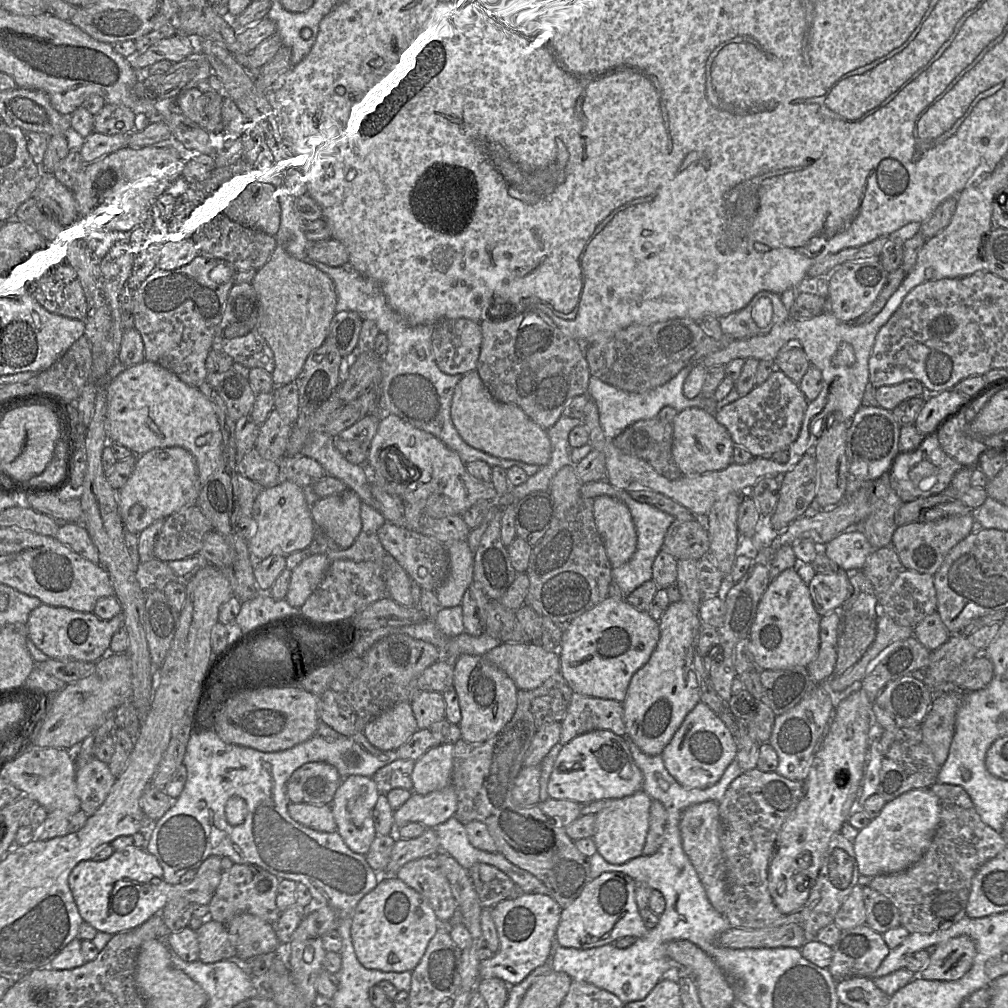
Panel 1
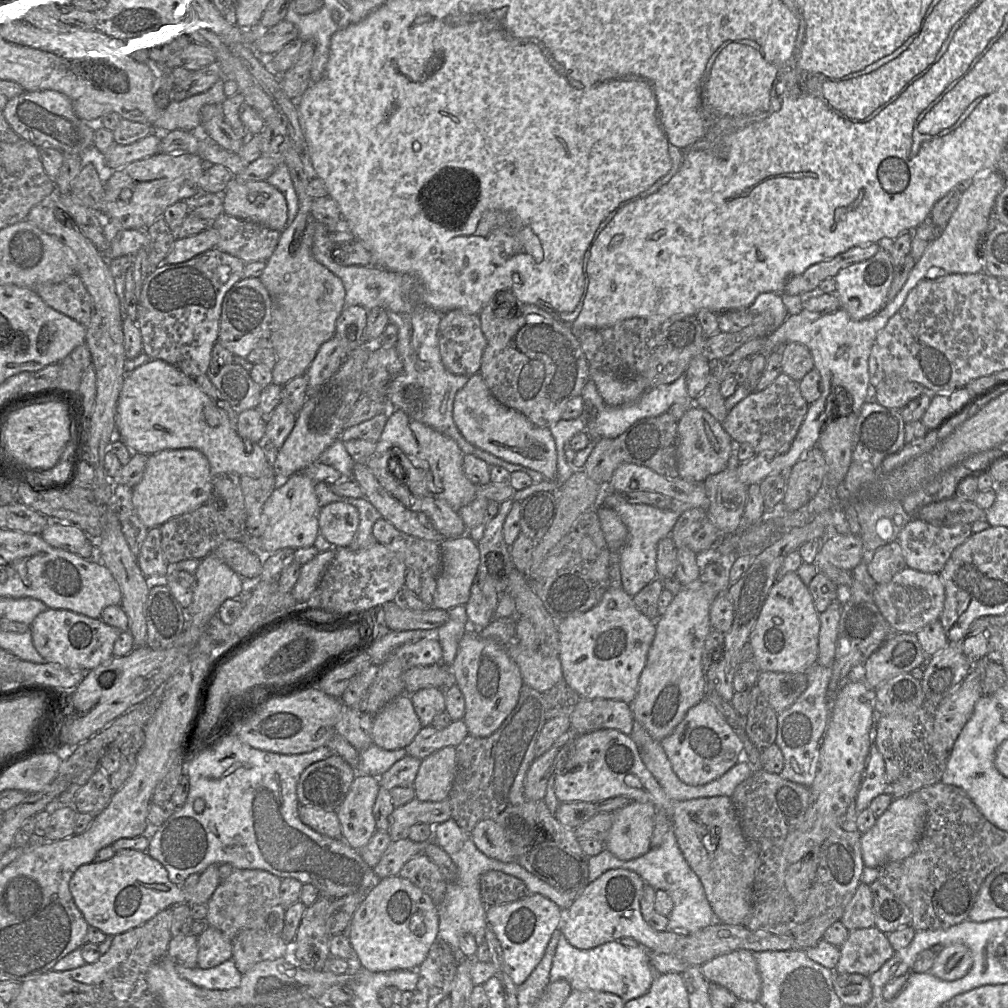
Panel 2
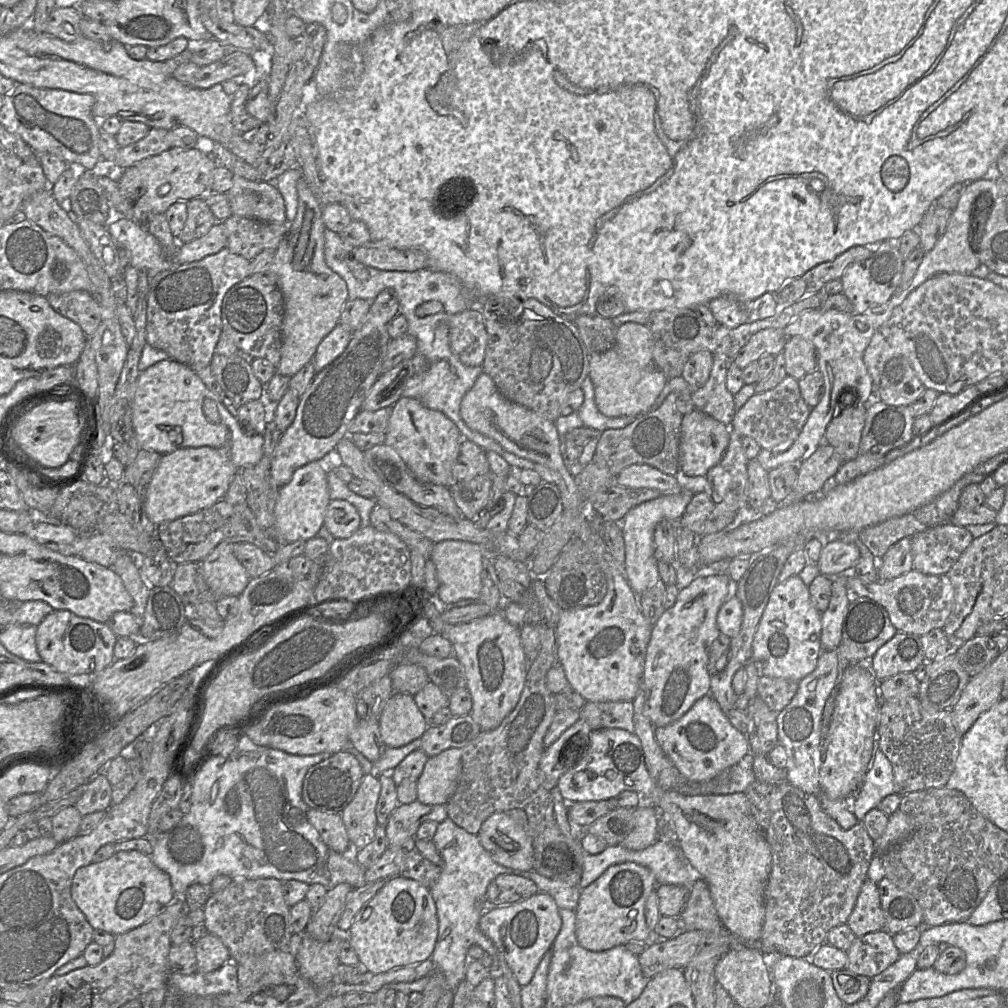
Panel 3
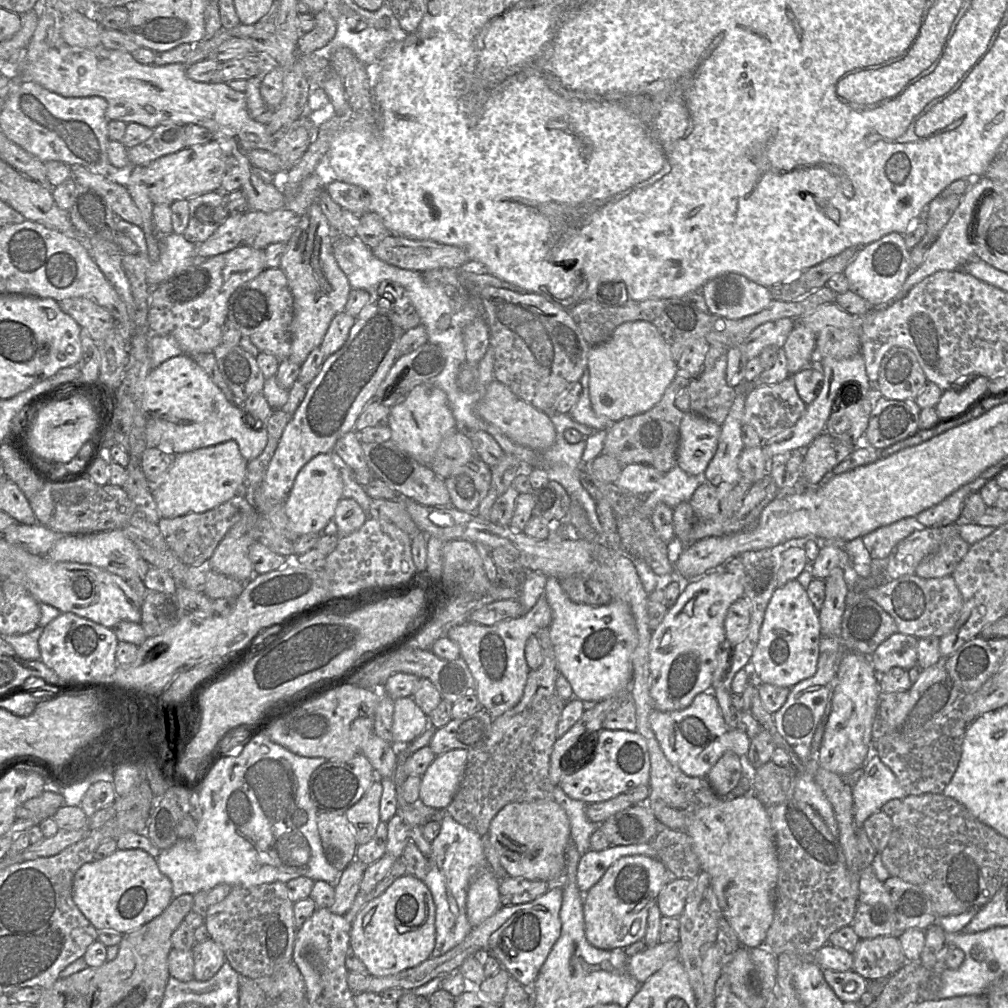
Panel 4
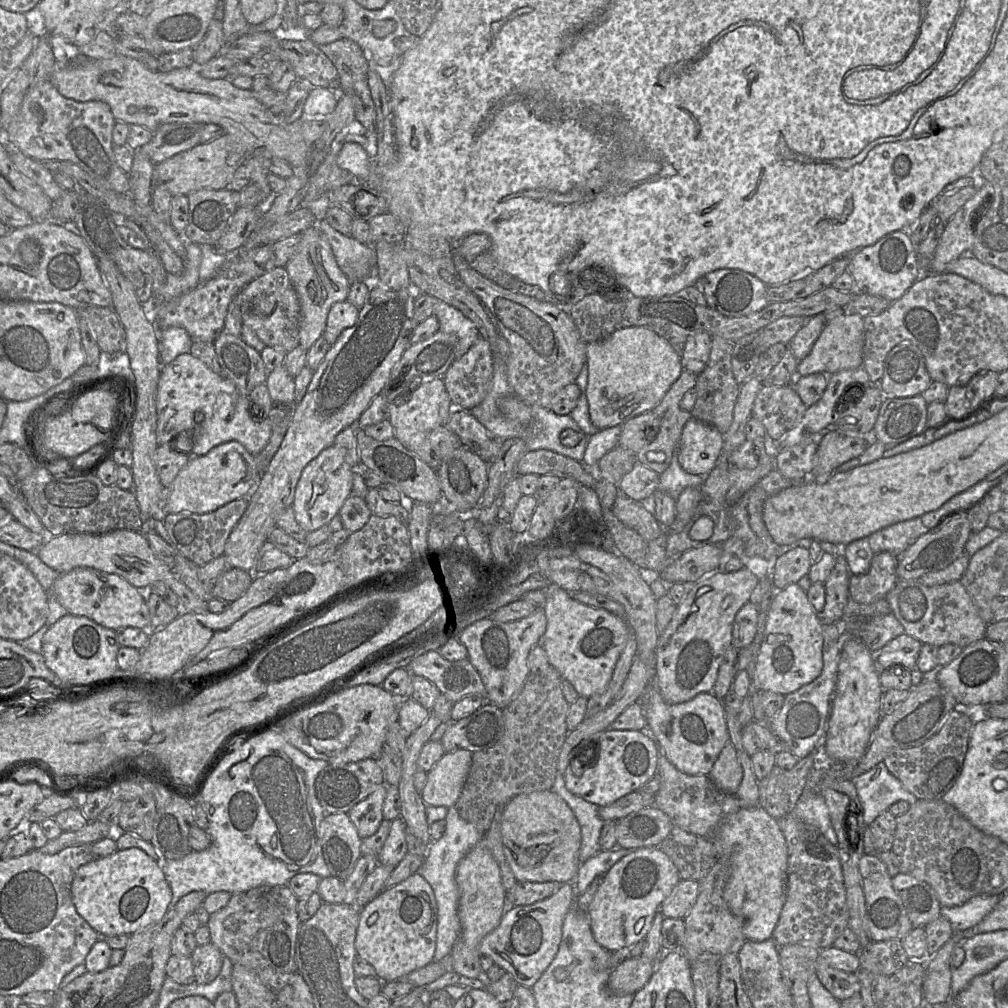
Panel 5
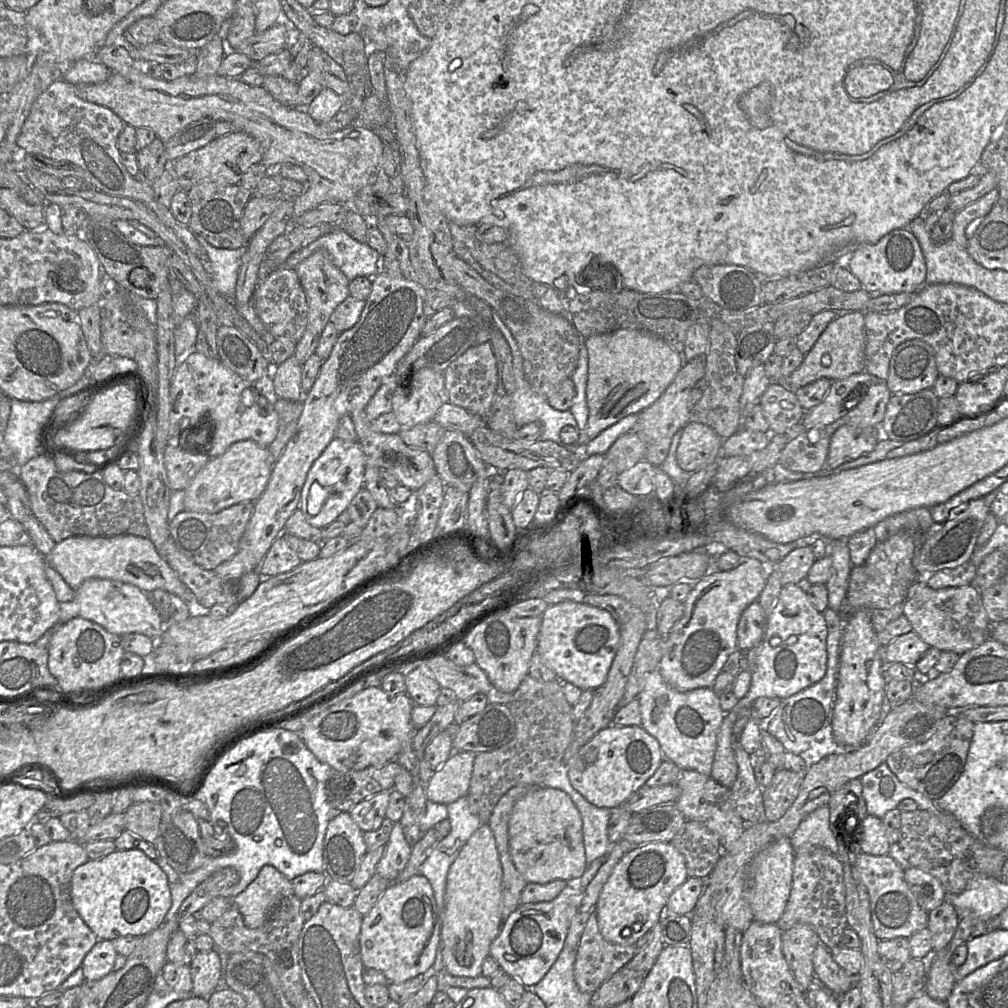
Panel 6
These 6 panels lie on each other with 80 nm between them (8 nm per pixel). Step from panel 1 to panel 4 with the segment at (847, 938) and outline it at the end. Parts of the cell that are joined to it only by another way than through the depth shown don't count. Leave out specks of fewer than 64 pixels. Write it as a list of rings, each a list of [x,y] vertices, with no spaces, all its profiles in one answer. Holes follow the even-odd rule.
[[[892,936],[861,939],[852,954],[853,971],[868,981],[886,980],[907,962],[899,938]]]

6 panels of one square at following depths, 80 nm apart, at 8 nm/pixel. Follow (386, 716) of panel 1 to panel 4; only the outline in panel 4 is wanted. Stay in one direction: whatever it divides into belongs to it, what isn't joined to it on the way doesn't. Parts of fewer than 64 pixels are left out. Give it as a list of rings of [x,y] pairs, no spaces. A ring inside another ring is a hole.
[[[412,697],[394,700],[392,724],[393,743],[398,747],[407,745],[428,728],[429,716],[415,703]]]

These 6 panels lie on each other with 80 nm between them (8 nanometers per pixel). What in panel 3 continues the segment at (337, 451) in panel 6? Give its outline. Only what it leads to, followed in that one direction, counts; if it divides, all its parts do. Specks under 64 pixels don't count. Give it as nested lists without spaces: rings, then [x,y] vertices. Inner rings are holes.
[[[322,460],[313,461],[297,469],[290,481],[278,490],[274,508],[276,541],[280,544],[315,538],[324,525],[326,509],[331,501],[327,474],[328,467]]]

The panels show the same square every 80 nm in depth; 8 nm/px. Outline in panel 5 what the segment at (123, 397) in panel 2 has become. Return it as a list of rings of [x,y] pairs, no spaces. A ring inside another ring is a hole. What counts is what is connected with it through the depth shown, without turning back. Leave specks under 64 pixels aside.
[[[190,353],[179,355],[160,369],[156,441],[159,446],[170,444],[174,450],[190,456],[205,455],[217,445],[238,441],[250,454],[257,456],[270,440],[271,424],[269,418],[252,418],[251,405],[249,396],[239,393],[230,380],[214,373]]]

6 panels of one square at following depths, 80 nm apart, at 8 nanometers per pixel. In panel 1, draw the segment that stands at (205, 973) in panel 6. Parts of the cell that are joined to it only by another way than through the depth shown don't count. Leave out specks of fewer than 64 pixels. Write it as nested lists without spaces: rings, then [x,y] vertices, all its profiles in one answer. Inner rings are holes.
[[[208,919],[196,930],[196,934],[199,946],[198,960],[201,962],[215,963],[236,958],[236,950],[226,924]]]

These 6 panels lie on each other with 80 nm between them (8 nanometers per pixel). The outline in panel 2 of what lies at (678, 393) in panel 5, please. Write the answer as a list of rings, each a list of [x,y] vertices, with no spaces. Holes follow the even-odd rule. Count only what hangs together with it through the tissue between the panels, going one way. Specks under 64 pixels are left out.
[[[665,412],[637,421],[616,438],[599,438],[583,470],[589,478],[601,485],[608,485],[616,468],[624,463],[642,465],[664,477],[677,478],[677,427],[678,421]]]

